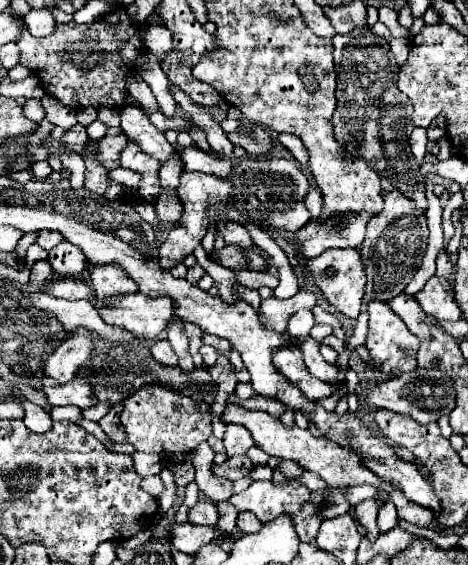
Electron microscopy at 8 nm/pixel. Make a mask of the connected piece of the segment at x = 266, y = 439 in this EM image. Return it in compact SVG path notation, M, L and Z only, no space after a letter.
M228 403L222 417L220 417L222 423L236 423L236 425L244 425L252 439L254 439L254 445L260 447L264 453L268 453L270 457L278 457L278 459L290 459L290 461L296 461L300 467L304 467L306 471L312 471L312 473L318 473L326 483L328 487L356 487L356 485L364 485L364 483L370 483L370 485L376 485L380 493L388 493L390 501L398 507L398 515L408 521L408 523L414 523L414 525L420 525L420 527L430 527L434 525L434 513L426 507L418 507L414 503L410 503L402 491L394 489L388 481L382 481L378 475L374 475L368 467L364 467L356 455L356 451L352 449L346 449L344 446L340 446L334 443L328 437L320 435L320 437L314 437L308 429L300 429L298 425L294 427L284 427L282 421L278 417L272 417L270 413L264 413L264 411L248 411L248 409L242 409L238 405L232 405Z

